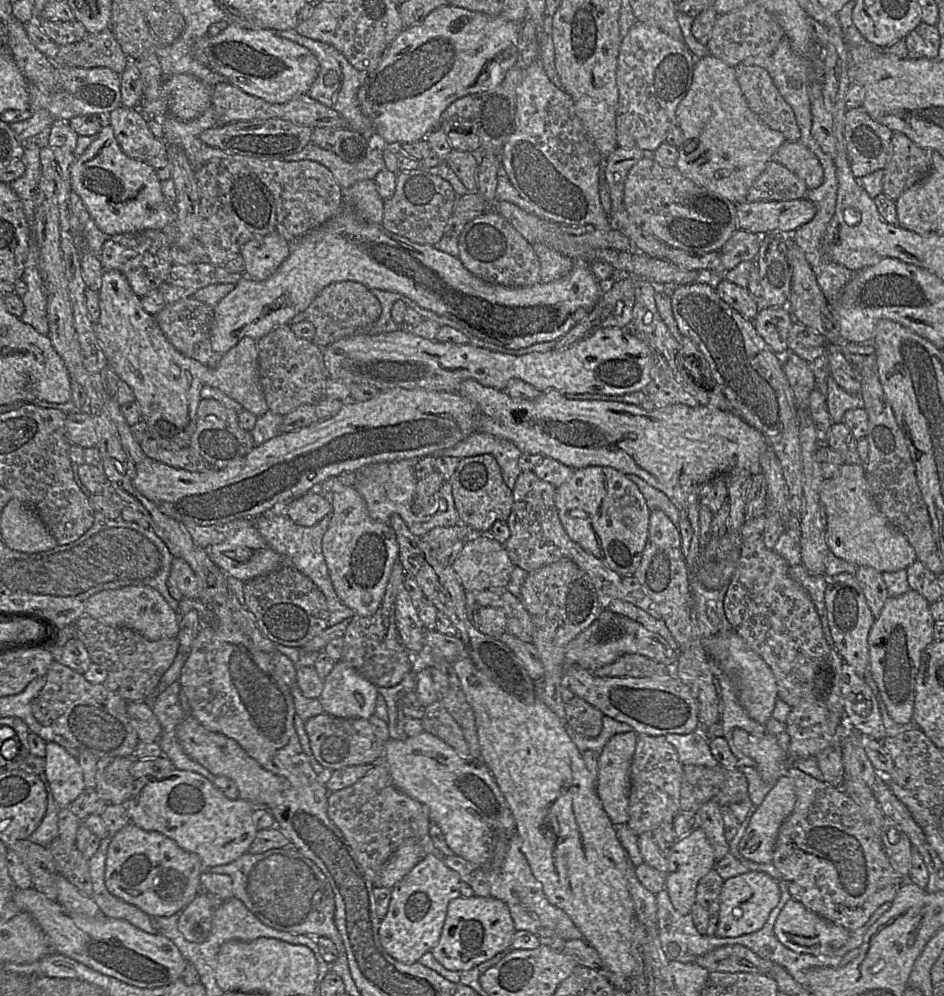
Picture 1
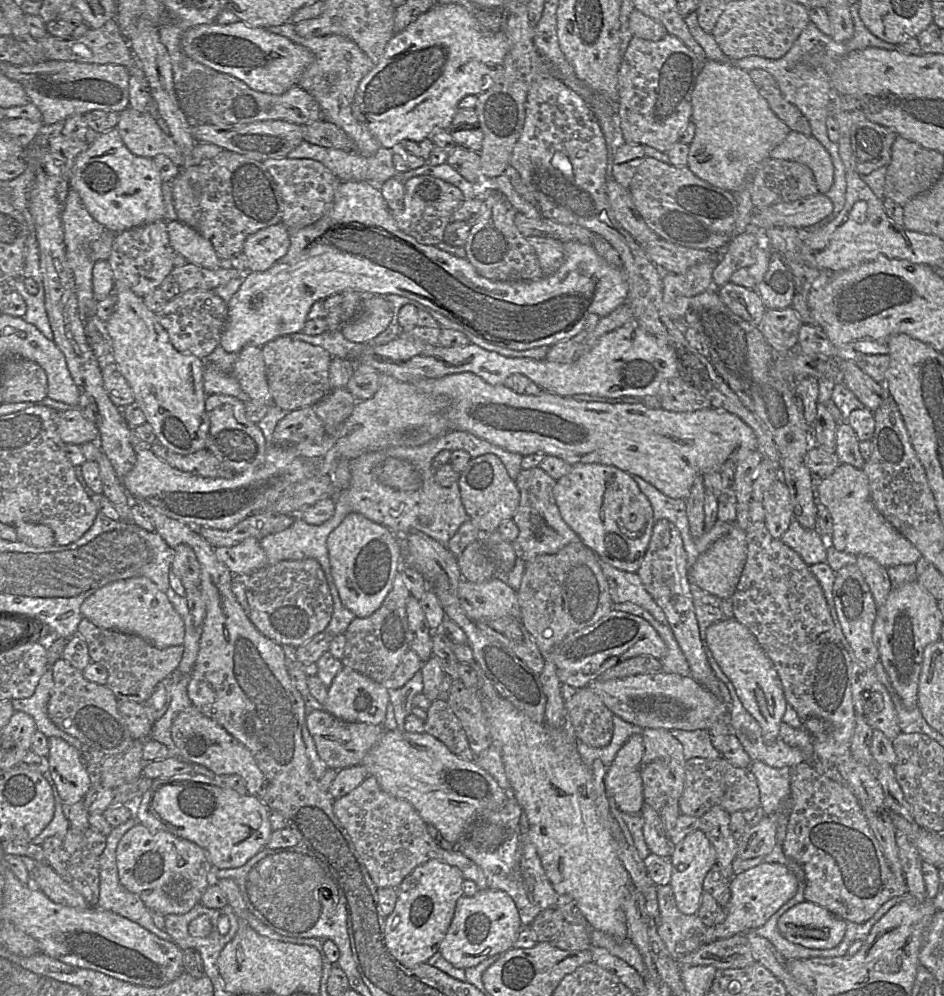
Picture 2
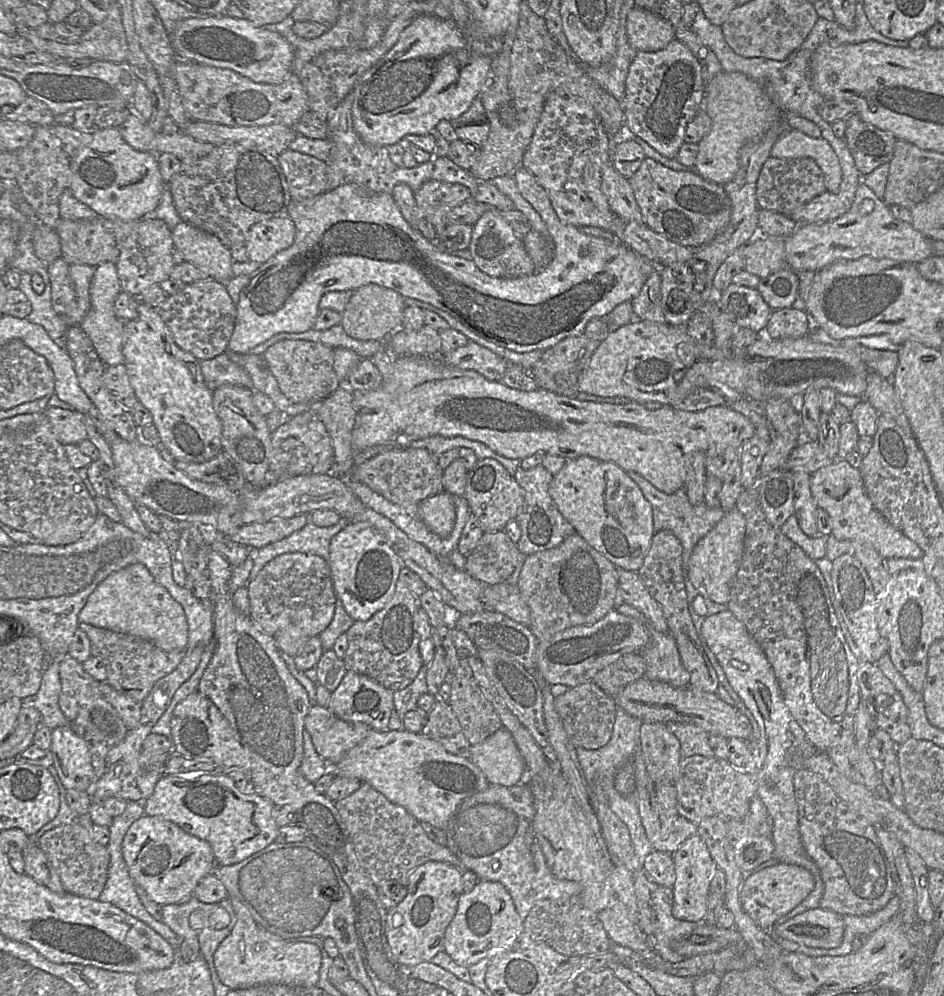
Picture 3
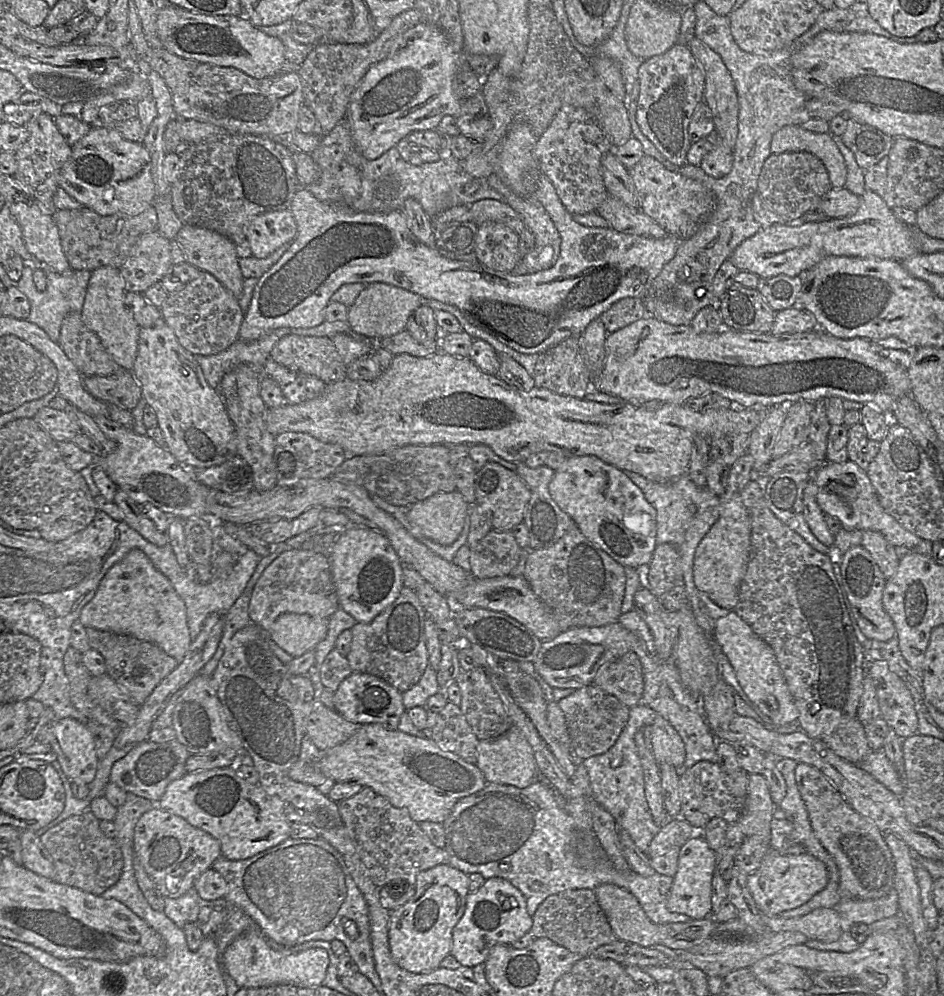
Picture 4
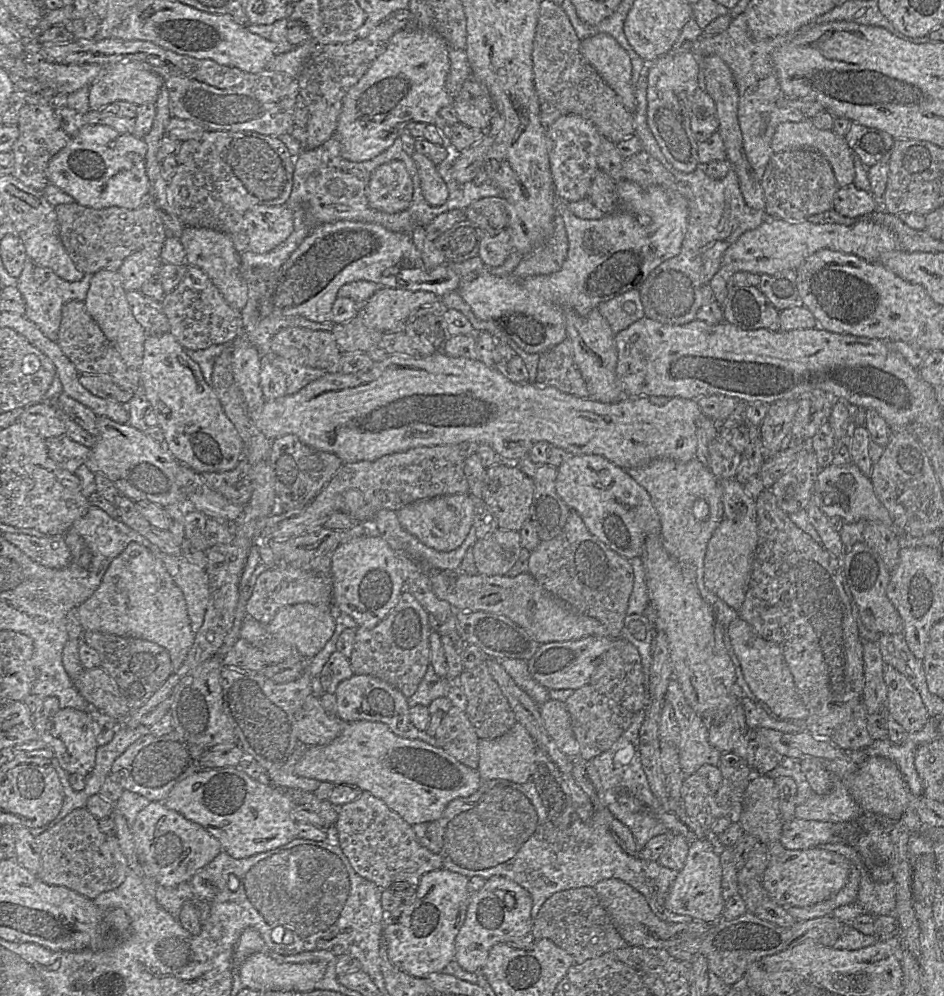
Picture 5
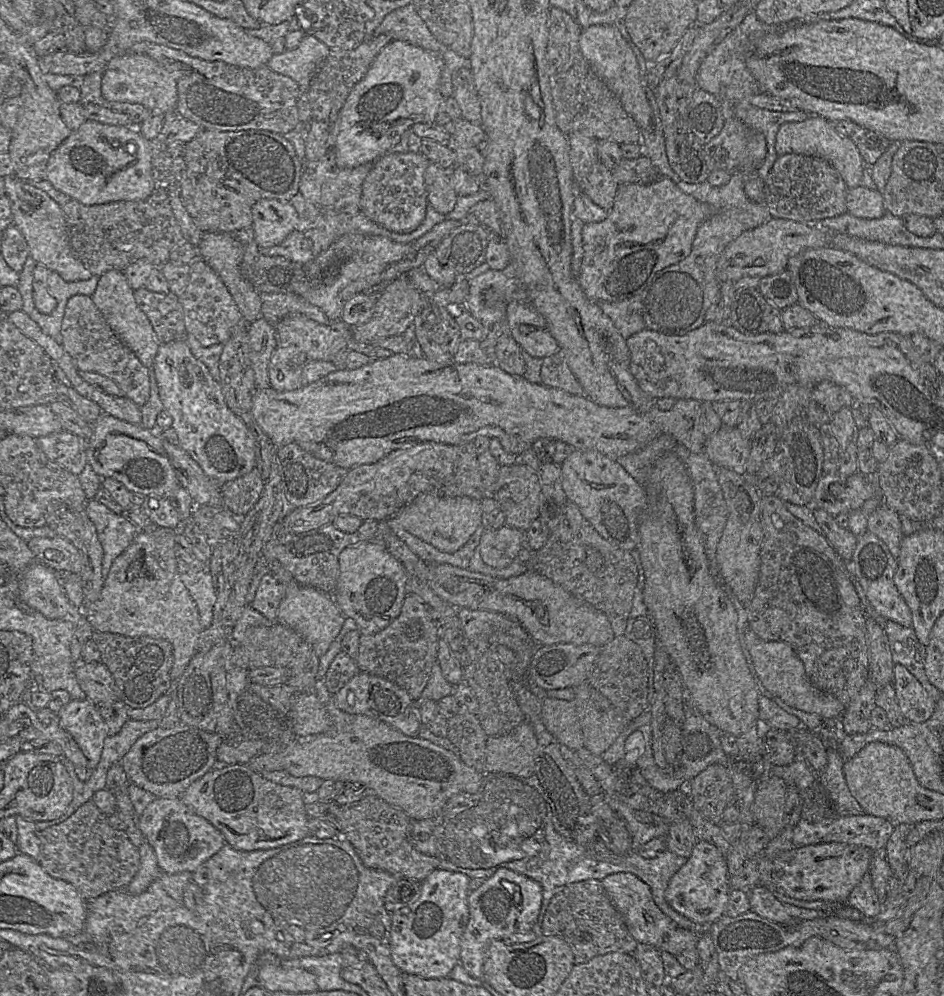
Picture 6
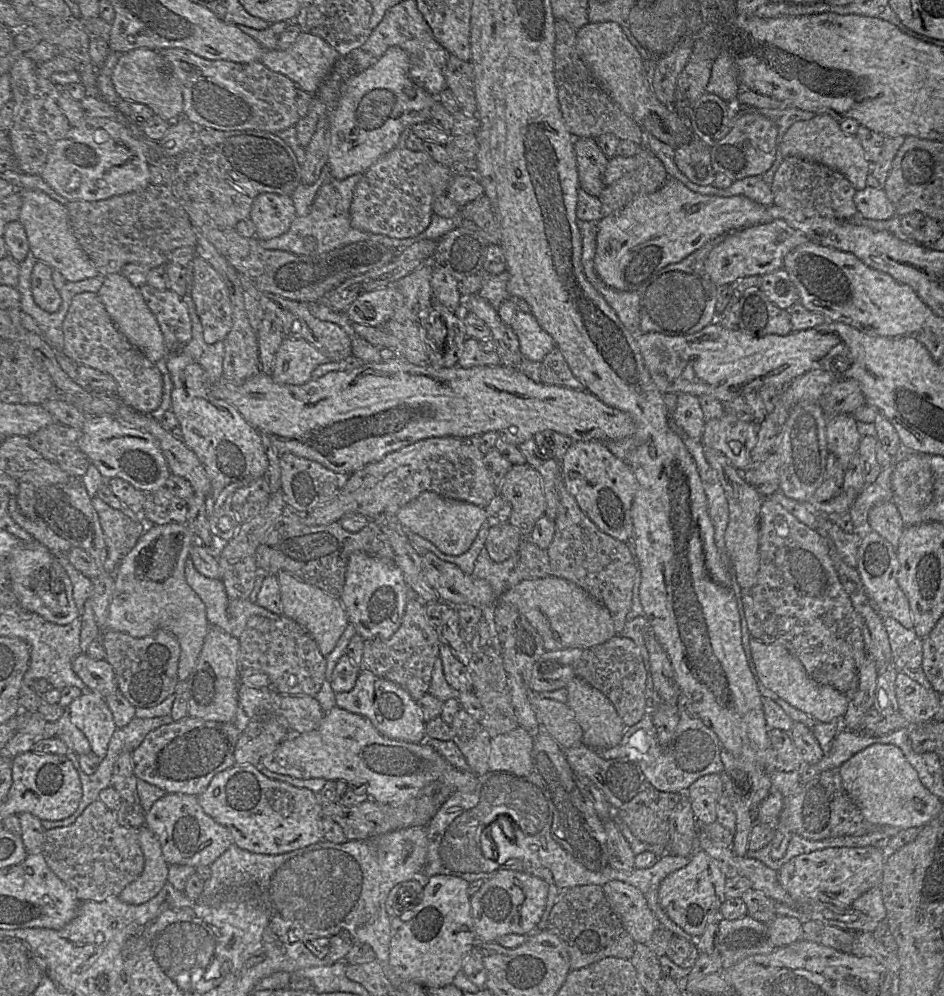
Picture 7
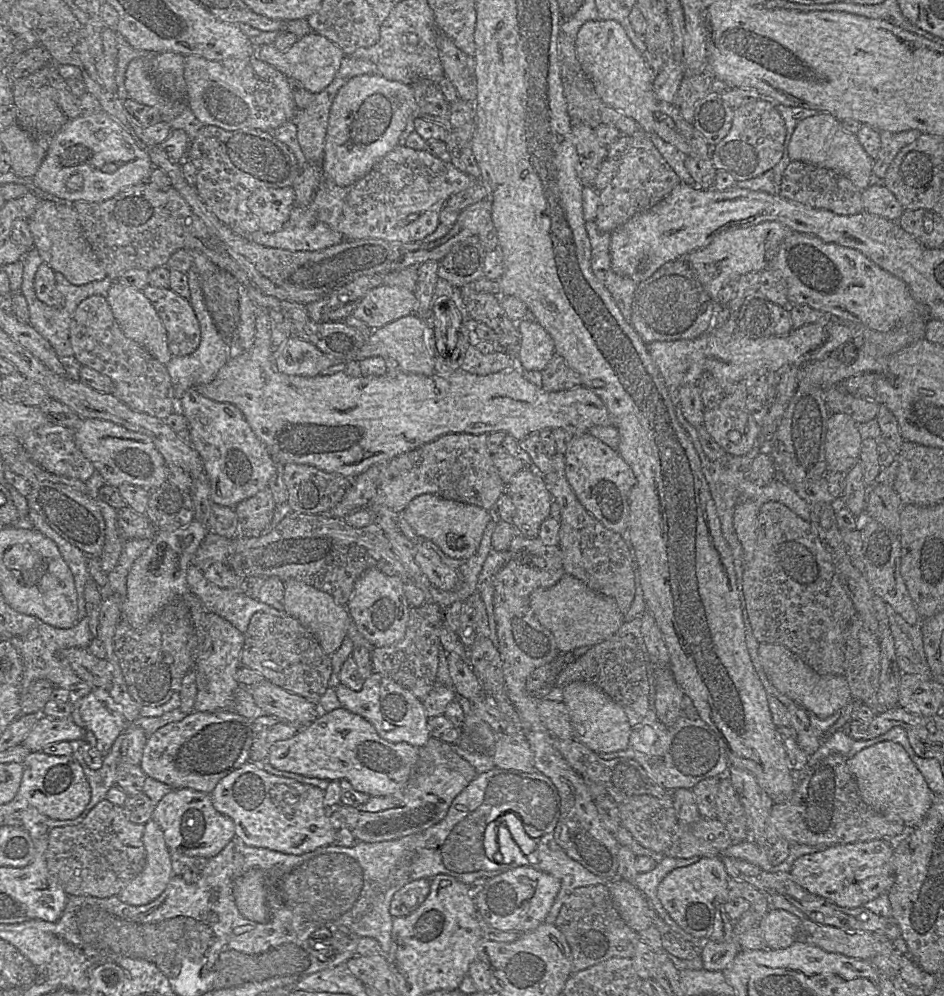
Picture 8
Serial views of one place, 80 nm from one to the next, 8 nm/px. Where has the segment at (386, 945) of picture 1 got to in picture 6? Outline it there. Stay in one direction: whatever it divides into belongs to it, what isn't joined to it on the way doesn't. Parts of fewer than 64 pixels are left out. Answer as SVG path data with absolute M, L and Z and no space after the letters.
M433 870L422 882L415 902L391 914L390 955L404 974L447 978L460 961L461 939L469 921L470 878L460 872Z

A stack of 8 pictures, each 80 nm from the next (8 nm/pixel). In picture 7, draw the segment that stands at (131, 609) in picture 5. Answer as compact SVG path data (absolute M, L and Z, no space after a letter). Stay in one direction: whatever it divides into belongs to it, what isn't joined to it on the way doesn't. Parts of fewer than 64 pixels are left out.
M186 524L147 525L134 547L118 563L114 574L114 591L108 607L105 630L123 632L131 637L149 636L157 630L172 633L180 645L178 679L184 681L194 669L209 628L205 606L185 580L185 563L196 542L195 534Z

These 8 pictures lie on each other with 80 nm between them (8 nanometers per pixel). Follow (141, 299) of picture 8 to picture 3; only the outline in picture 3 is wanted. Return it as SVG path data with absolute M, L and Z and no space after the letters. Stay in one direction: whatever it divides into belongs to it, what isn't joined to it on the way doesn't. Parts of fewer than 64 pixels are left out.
M111 262L98 265L90 284L90 309L80 326L91 340L99 359L106 366L124 363L122 352L123 332L127 321L117 318L114 311L114 303L121 292L116 265Z

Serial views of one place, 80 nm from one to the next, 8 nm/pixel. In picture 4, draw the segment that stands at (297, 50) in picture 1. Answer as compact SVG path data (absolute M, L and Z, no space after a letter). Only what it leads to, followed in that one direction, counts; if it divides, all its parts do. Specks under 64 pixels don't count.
M168 3L159 8L157 31L163 47L176 56L233 67L256 79L275 76L284 70L286 64L282 42L260 31L245 16L196 14Z

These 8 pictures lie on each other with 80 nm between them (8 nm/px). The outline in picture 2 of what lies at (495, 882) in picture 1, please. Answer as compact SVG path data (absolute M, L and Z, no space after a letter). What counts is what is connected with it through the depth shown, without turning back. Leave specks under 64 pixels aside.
M509 790L506 792L508 797L502 807L477 815L454 849L482 869L490 889L504 891L513 899L523 927L529 927L543 910L574 903L574 900L568 895L559 895L553 889L536 848L529 839L529 825L524 810Z

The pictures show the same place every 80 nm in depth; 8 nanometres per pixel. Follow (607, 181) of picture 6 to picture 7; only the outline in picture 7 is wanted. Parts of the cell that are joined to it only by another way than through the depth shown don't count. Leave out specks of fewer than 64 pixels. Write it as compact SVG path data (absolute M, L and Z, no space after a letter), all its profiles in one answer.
M574 138L574 150L580 187L588 194L600 197L606 187L604 173L608 158L594 138Z

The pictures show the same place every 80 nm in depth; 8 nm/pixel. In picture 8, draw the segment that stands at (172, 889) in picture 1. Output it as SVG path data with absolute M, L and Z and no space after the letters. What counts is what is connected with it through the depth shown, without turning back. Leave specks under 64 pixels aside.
M193 789L172 790L156 805L152 820L163 831L165 843L170 853L188 857L210 859L218 855L235 836L233 820L218 812L210 794Z

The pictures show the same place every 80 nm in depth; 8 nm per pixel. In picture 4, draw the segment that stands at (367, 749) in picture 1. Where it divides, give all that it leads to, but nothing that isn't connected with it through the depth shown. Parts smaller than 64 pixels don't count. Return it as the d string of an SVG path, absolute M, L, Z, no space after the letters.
M314 699L307 718L306 733L314 745L325 752L349 739L359 726L360 724L345 720L334 709L329 709Z

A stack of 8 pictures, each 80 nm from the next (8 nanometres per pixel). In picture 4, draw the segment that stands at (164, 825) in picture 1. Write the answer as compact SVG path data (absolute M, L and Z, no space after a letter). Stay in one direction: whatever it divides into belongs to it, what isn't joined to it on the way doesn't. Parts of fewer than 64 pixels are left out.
M219 768L186 773L183 777L172 781L156 805L162 810L183 818L190 825L207 832L218 840L221 846L221 856L228 860L245 860L290 838L292 823L284 815L286 804L289 803L276 795L268 794L259 784L247 783L237 775L233 768Z

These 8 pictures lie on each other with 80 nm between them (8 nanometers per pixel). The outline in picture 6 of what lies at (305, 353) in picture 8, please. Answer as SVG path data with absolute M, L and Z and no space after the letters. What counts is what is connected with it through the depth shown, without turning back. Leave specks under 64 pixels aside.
M278 346L269 362L269 387L279 392L301 388L302 370L308 361L297 346Z

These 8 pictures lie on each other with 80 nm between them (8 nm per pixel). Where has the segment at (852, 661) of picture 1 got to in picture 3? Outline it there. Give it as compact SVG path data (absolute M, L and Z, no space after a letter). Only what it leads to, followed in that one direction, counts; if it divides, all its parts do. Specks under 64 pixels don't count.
M854 554L841 555L833 561L832 581L836 610L841 613L846 628L860 651L860 659L876 663L888 652L889 644L878 629L878 598L865 568Z

